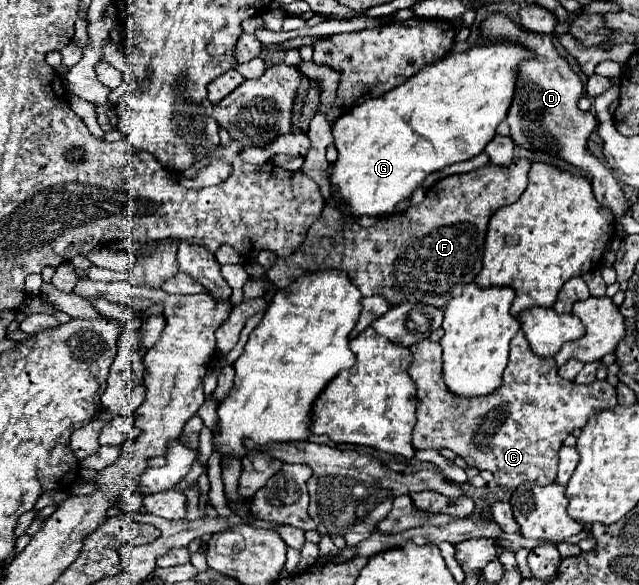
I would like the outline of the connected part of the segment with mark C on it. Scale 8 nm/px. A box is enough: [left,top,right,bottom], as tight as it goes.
[409,331,617,489]

